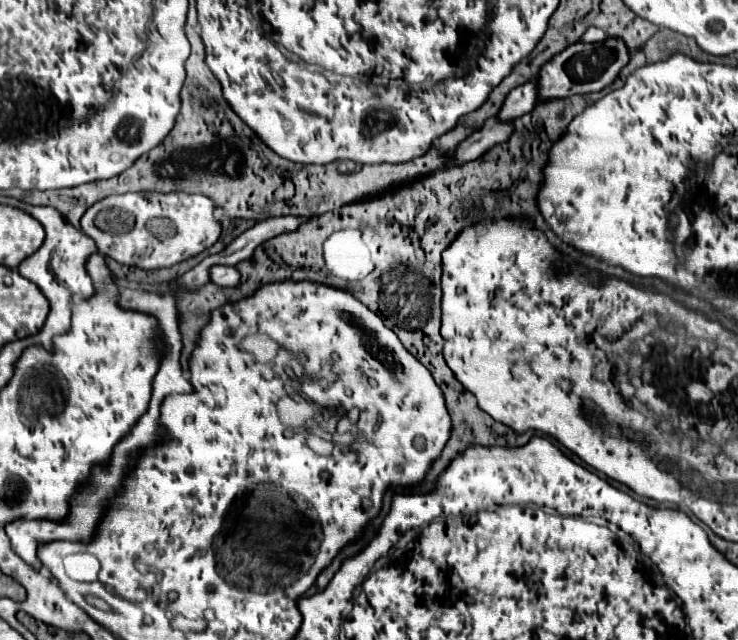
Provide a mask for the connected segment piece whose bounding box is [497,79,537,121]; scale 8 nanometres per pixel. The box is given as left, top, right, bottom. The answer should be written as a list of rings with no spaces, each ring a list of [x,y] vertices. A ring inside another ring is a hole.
[[[537,79],[529,81],[527,85],[515,87],[507,95],[507,99],[503,103],[503,109],[499,109],[499,113],[497,113],[499,119],[501,121],[515,121],[515,119],[527,115],[535,107],[535,103],[537,103],[537,95],[535,95],[537,89],[535,87],[537,87]]]

